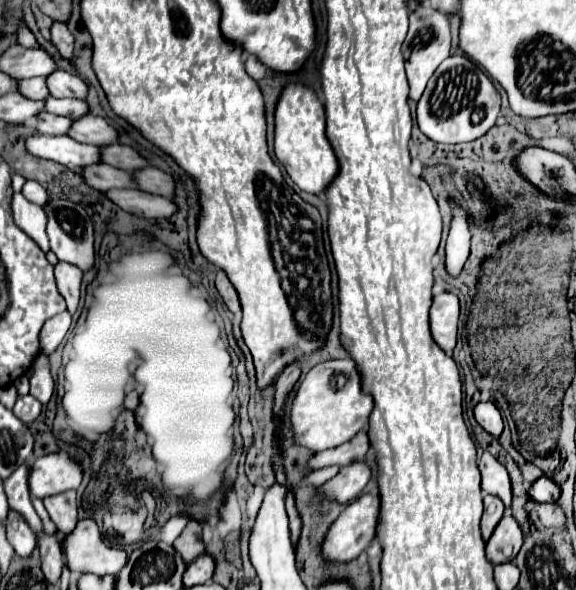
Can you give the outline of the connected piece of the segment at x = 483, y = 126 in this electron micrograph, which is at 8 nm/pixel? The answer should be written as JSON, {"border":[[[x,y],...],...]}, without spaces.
{"border":[[[450,56],[446,58],[432,78],[418,102],[418,126],[434,142],[460,144],[472,142],[484,136],[496,122],[500,112],[500,94],[490,82],[490,78],[468,58],[468,56]]]}

